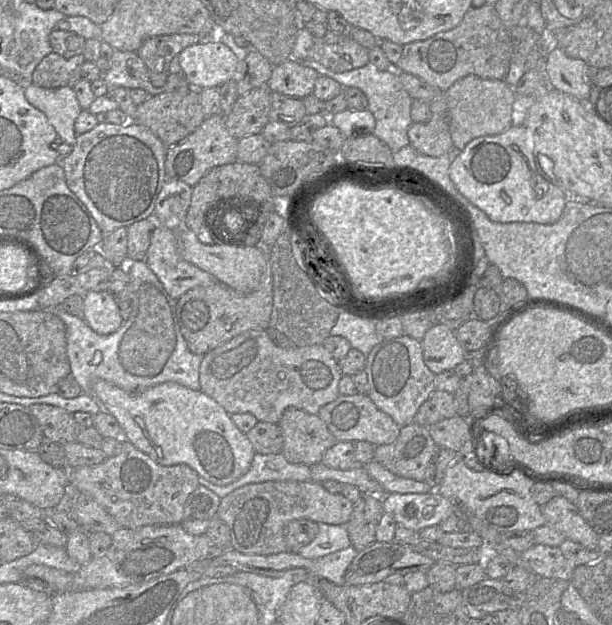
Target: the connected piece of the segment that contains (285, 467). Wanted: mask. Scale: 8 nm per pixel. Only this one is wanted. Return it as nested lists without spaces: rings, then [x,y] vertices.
[[[255,453],[249,470],[238,480],[224,486],[219,486],[199,476],[198,482],[200,485],[214,492],[218,497],[223,498],[246,484],[287,480],[311,481],[310,468],[307,465],[288,462],[282,453]]]

